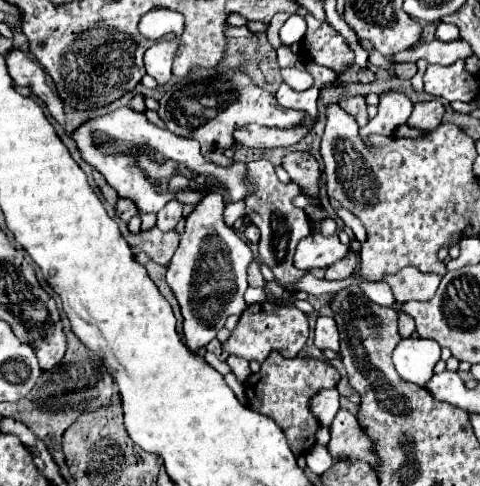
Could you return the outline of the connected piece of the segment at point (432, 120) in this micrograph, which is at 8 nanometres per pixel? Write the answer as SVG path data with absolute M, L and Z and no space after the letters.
M428 101L428 103L416 103L414 105L414 111L408 119L408 127L412 129L420 129L424 133L436 129L442 121L442 115L444 115L444 107L440 101Z

